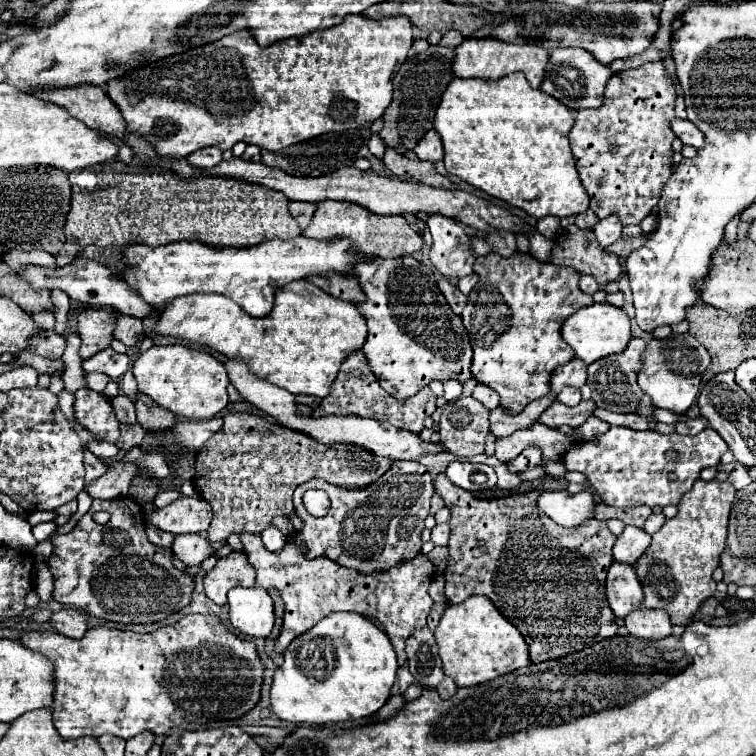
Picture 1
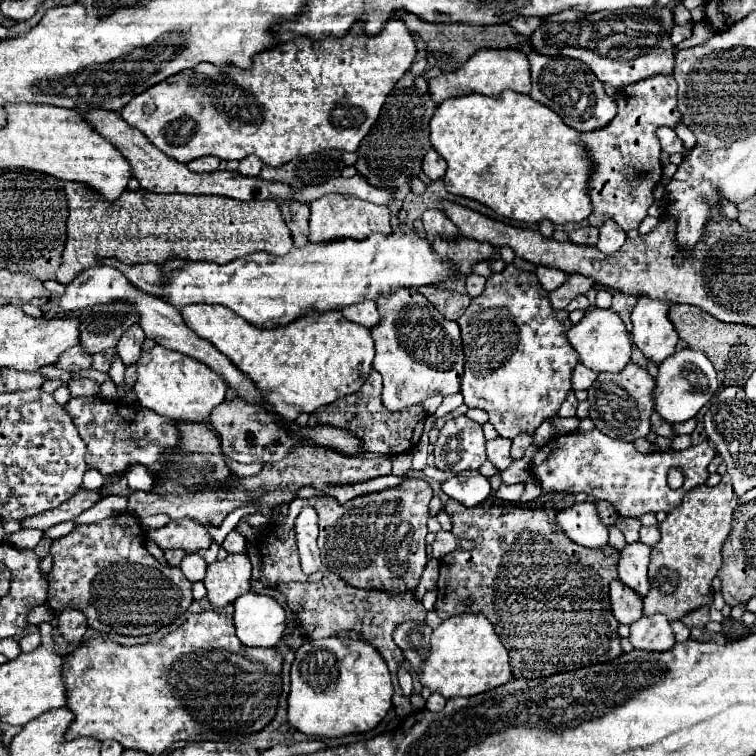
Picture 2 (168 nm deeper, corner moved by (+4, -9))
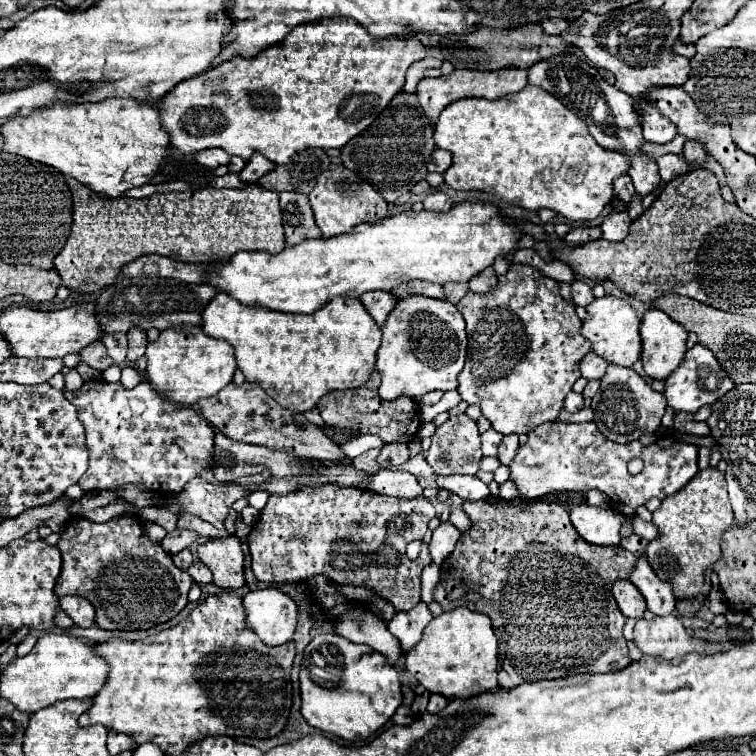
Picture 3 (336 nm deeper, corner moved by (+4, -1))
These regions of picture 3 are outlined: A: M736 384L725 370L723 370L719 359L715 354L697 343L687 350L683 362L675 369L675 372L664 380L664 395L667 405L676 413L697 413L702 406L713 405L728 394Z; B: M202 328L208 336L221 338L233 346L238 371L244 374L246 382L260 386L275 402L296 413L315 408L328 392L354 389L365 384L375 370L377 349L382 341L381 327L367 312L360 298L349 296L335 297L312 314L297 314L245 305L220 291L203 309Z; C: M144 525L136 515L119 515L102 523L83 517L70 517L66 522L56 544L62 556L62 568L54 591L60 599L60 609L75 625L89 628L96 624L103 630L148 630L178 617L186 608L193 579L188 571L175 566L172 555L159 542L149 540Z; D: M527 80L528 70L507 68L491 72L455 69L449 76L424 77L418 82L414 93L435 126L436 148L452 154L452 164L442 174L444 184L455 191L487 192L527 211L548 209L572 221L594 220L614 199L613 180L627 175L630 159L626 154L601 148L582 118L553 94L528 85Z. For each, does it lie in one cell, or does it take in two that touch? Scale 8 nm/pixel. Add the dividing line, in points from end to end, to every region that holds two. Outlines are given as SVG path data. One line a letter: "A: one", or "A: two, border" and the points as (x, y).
A: one
B: one
C: two, border (59, 598), (67, 594), (84, 597), (94, 608), (96, 623)
D: two, border (527, 85), (498, 99), (467, 97), (453, 101), (439, 114), (435, 125)

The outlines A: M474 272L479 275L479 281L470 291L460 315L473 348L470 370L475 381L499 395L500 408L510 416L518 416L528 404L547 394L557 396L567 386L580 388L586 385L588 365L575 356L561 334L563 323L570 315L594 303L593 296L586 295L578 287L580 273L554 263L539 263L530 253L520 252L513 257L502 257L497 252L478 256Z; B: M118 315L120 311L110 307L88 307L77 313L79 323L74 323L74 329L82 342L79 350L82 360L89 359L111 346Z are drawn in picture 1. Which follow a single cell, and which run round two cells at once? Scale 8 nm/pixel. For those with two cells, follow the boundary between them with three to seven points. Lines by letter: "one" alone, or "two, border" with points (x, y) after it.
A: two, border (575, 357), (565, 364), (561, 364), (553, 372), (550, 377), (551, 393)
B: one

